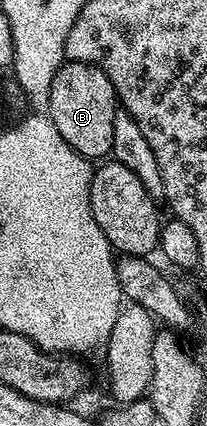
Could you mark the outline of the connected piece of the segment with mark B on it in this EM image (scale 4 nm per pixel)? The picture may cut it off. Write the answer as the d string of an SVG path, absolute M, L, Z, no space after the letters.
M65 61L58 67L55 79L51 79L47 115L75 152L90 159L108 158L113 151L111 134L118 112L119 102L113 81L107 79L100 65Z

